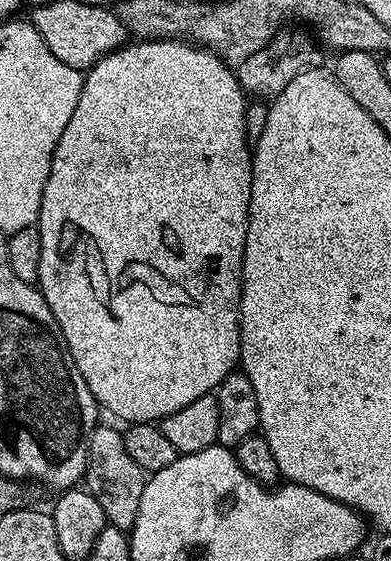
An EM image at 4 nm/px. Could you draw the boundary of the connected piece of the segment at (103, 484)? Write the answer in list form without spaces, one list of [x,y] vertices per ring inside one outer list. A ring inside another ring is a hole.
[[[98,425],[88,438],[88,460],[84,470],[83,486],[102,505],[107,526],[117,527],[119,531],[131,532],[138,517],[138,504],[142,501],[142,489],[146,482],[146,473],[130,457],[126,449],[123,434],[112,427]]]

